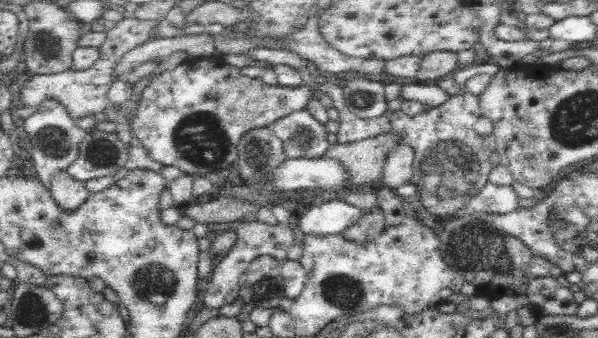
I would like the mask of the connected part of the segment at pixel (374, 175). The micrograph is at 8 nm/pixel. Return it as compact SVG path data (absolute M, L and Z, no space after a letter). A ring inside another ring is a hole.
M388 132L351 144L336 144L325 155L344 165L352 173L354 184L373 186L382 178L386 153L401 142L402 136L398 132Z

